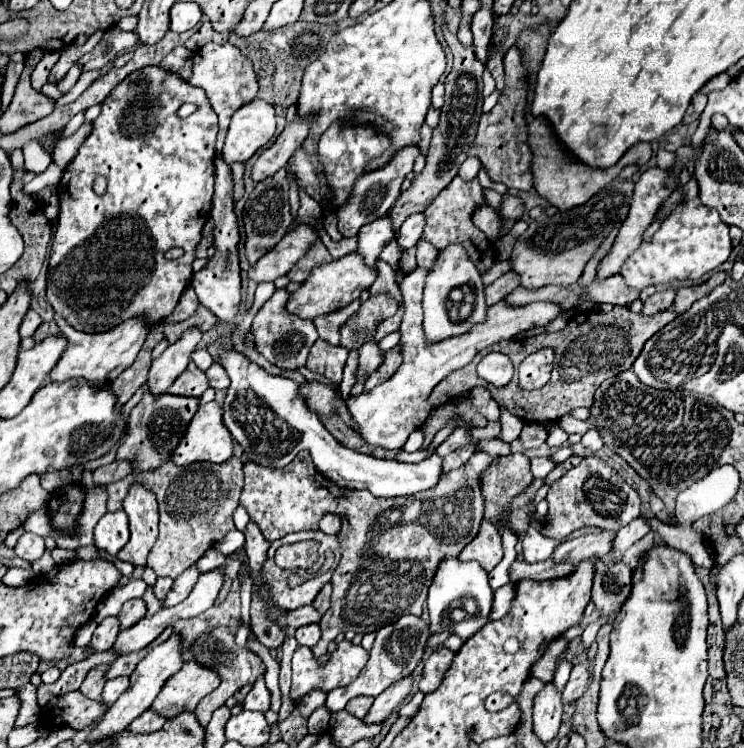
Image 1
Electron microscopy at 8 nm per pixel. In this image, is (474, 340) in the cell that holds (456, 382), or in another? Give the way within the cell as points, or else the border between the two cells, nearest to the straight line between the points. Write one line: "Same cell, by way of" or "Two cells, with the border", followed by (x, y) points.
Two cells, with the border (431, 394), (431, 391), (434, 391), (434, 388), (446, 376), (449, 376), (454, 370), (467, 366), (481, 351), (502, 340)

